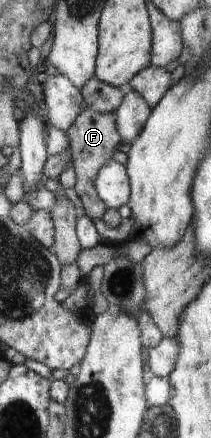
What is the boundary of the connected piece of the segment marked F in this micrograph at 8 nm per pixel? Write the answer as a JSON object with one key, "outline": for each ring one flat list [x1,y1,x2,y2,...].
{"outline":[[86,108,74,120,74,123,67,129,70,138,71,163,74,164,76,183,74,191,80,197,85,215,94,220,102,219,108,210,107,204,97,192,96,179,105,164,113,160,114,152,120,150,119,145,124,145,123,137,117,130,117,115,115,112,101,114]]}

